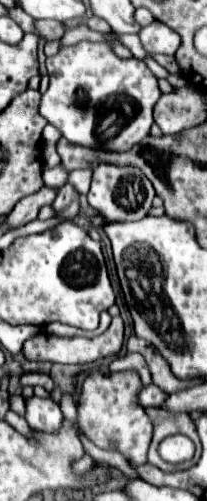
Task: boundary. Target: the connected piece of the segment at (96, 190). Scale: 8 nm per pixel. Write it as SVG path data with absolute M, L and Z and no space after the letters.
M108 163L94 169L92 187L88 191L88 203L108 221L108 223L122 223L122 221L138 221L148 215L152 209L152 199L156 191L152 183L136 171L134 167L110 167Z

